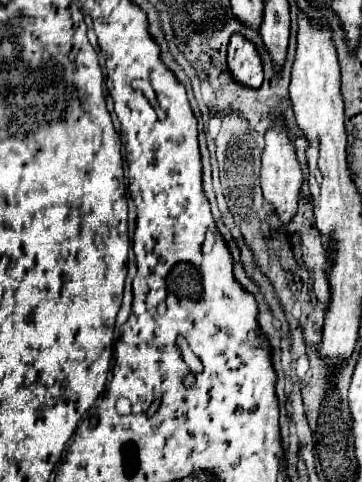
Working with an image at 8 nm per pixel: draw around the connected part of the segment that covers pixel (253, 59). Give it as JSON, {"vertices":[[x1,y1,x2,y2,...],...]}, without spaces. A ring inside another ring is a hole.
{"vertices":[[232,36,228,44,228,70,232,78,248,88,258,88,262,84,262,62,246,38]]}

